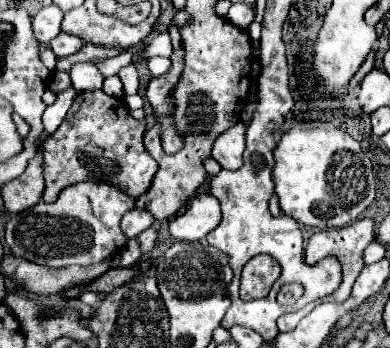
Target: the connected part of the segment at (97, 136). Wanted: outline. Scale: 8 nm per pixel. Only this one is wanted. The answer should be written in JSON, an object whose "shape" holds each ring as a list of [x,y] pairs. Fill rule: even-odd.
{"shape":[[[80,92],[64,122],[44,142],[44,202],[54,202],[62,188],[86,180],[110,182],[136,198],[144,194],[158,170],[158,162],[142,144],[144,130],[146,122],[132,118],[122,98],[104,92]]]}

